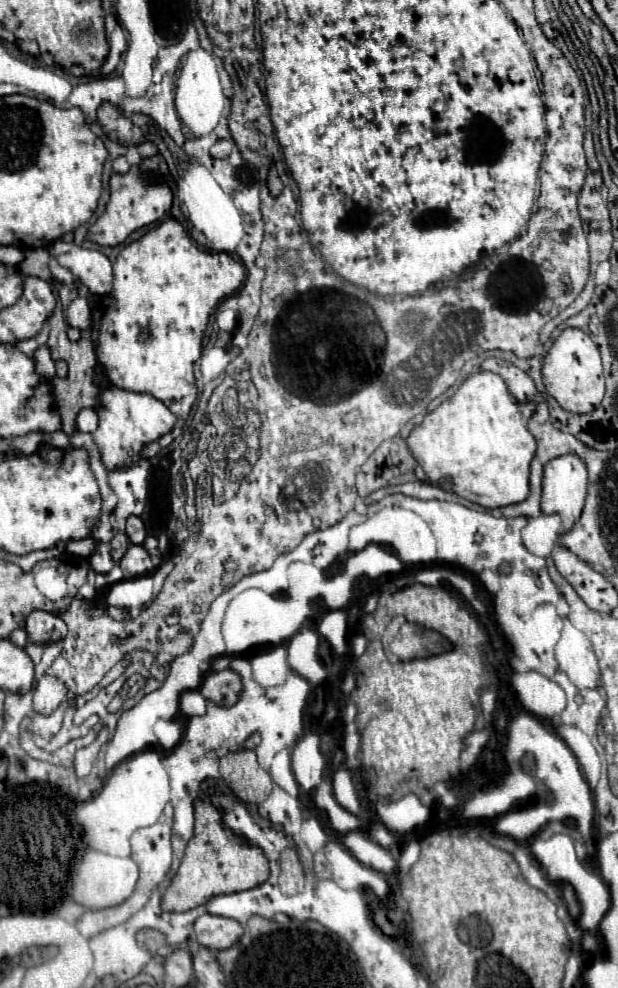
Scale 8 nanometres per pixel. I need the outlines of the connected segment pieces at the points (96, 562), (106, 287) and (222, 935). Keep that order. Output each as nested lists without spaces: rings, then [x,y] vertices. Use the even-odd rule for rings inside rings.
[[[99,543],[97,551],[91,555],[91,567],[97,571],[97,573],[109,573],[113,569],[113,559],[111,559],[111,547],[107,543]]]
[[[55,241],[49,245],[51,255],[57,253],[57,261],[73,271],[73,275],[89,289],[91,295],[109,295],[113,285],[113,265],[101,251],[77,247],[75,243]]]
[[[205,913],[195,921],[197,941],[211,951],[229,949],[231,945],[235,945],[235,941],[239,941],[241,935],[243,935],[243,925],[239,925],[239,921],[231,921],[227,917],[217,917],[217,915]]]

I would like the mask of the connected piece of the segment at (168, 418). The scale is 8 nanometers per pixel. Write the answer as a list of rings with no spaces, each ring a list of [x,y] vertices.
[[[113,385],[111,389],[99,391],[99,403],[95,405],[95,411],[99,415],[99,427],[93,439],[101,453],[101,461],[109,471],[135,465],[141,449],[161,435],[169,433],[175,425],[175,415],[159,399],[151,397],[149,393],[133,393]]]

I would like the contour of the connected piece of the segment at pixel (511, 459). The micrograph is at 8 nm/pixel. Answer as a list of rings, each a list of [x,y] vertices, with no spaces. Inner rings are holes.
[[[481,371],[467,377],[453,397],[425,415],[423,423],[417,425],[407,437],[407,445],[427,473],[429,481],[447,481],[459,497],[479,503],[487,509],[521,503],[529,495],[529,465],[535,457],[537,441],[521,417],[517,399],[509,393],[505,381],[497,373]]]

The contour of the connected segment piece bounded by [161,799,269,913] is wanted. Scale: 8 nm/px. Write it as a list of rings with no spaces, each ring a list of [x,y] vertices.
[[[195,799],[193,807],[195,807],[195,833],[193,833],[191,841],[187,843],[185,855],[181,859],[181,867],[177,869],[177,873],[175,873],[175,877],[173,877],[171,885],[167,887],[163,901],[161,901],[163,909],[167,909],[171,913],[179,913],[185,909],[205,905],[207,901],[211,901],[211,897],[219,897],[223,893],[239,893],[243,889],[259,887],[269,877],[269,861],[267,861],[267,855],[263,853],[263,849],[251,847],[251,843],[245,837],[227,829],[223,825],[223,811],[219,807],[215,807],[213,803],[201,801],[201,799]]]

